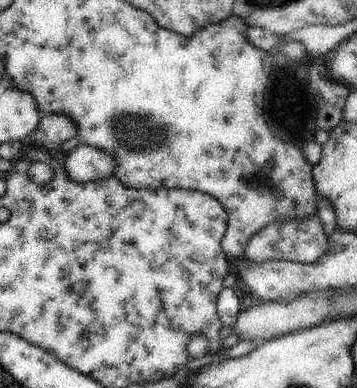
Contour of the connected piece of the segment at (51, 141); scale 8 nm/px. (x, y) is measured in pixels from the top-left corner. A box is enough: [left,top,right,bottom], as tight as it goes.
[35,115,77,153]

